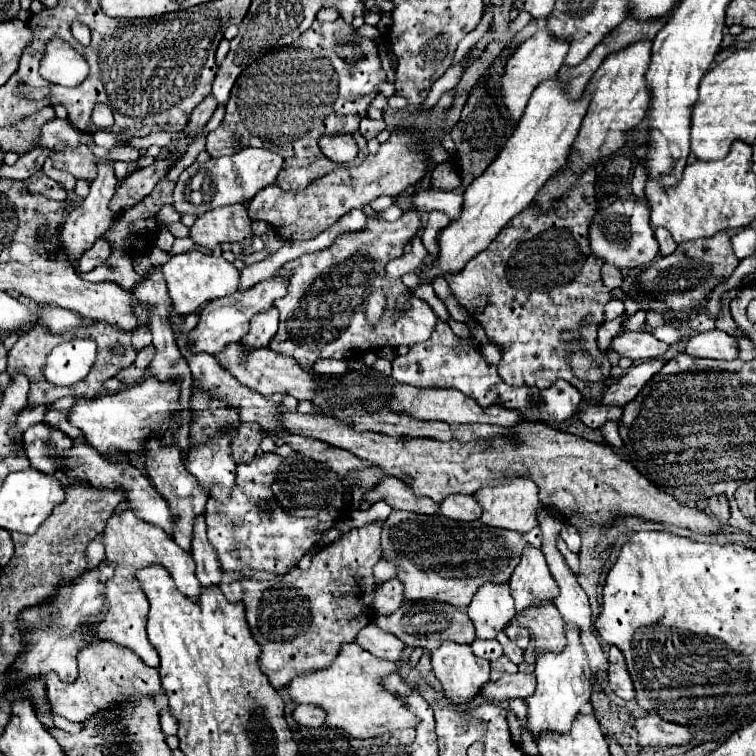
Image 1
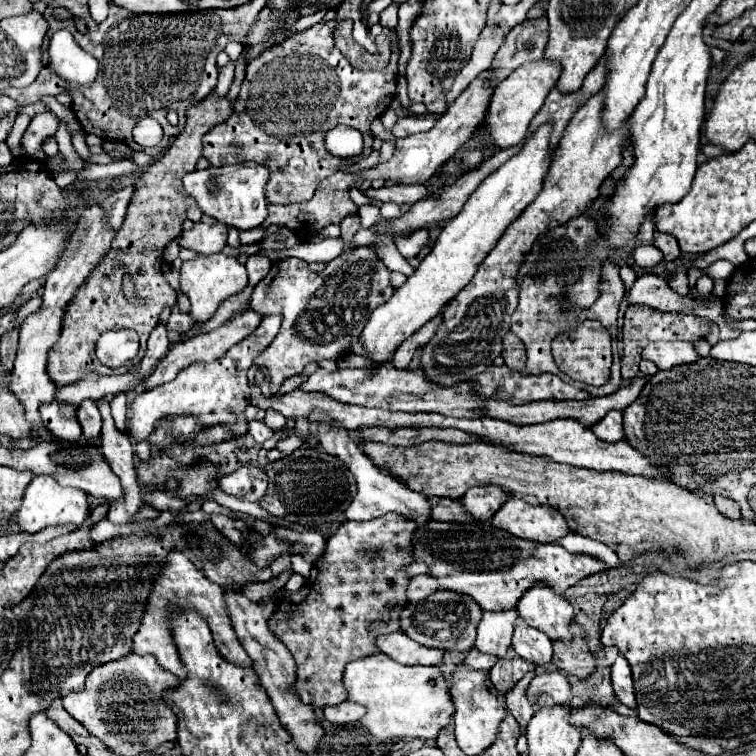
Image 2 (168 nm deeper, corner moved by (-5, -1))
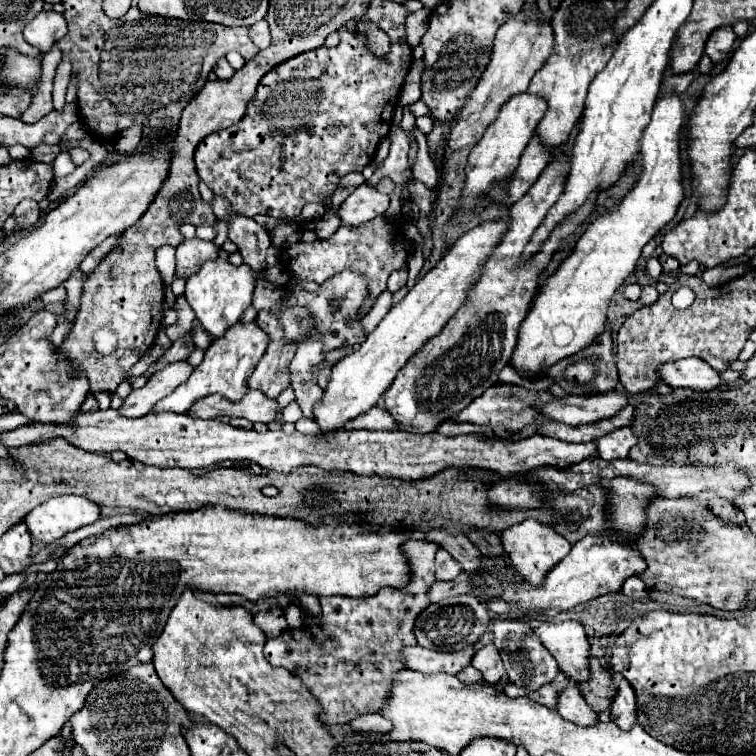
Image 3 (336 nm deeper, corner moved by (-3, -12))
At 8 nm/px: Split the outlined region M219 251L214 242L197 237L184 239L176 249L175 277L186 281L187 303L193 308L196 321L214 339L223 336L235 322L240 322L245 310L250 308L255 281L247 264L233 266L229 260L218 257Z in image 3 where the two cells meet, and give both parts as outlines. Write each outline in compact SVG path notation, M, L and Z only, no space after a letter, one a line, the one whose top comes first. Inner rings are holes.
M197 237L184 239L176 249L175 277L187 281L200 270L202 264L216 260L219 251L212 241L200 240Z
M218 257L202 264L200 270L187 279L184 296L196 314L196 321L201 323L211 337L217 339L235 322L240 322L245 310L250 308L254 281L253 273L247 264L233 266L229 260Z

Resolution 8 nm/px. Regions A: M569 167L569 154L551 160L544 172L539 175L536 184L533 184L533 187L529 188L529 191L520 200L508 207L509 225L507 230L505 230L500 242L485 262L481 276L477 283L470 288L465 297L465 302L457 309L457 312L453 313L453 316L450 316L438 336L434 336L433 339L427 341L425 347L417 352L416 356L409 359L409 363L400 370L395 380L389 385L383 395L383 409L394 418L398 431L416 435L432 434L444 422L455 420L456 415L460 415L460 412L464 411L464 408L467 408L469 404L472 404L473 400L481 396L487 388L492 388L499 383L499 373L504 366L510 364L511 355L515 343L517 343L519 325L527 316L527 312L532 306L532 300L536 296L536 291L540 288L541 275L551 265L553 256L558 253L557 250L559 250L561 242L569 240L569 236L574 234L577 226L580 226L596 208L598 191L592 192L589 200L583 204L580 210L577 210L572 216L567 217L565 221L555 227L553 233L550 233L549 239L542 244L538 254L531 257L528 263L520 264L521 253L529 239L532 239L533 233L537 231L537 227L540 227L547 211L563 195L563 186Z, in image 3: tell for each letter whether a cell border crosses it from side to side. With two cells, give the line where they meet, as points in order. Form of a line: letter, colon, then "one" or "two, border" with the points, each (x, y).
A: one

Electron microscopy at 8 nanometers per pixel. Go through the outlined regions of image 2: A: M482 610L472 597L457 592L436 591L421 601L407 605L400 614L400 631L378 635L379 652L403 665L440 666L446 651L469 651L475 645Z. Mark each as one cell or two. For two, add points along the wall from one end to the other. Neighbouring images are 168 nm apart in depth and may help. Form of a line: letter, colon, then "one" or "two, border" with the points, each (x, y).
A: two, border (400, 629), (413, 640), (425, 646), (438, 648), (444, 652)

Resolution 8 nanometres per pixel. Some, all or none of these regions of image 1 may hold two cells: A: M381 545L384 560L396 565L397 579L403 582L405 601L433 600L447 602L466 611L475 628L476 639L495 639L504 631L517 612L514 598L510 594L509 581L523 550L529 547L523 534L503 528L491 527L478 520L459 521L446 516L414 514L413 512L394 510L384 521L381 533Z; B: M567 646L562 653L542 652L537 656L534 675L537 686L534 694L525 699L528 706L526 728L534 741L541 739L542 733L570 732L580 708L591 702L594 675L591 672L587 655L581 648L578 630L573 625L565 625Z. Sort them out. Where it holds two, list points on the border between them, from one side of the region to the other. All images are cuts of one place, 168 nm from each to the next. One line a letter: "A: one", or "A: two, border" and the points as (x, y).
A: two, border (508, 583), (484, 583), (475, 592), (464, 610)
B: one

